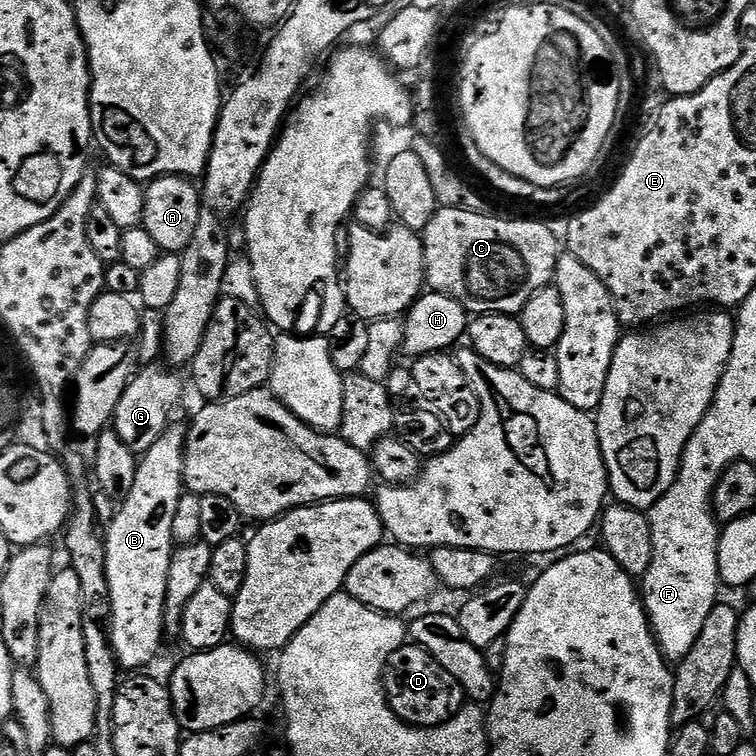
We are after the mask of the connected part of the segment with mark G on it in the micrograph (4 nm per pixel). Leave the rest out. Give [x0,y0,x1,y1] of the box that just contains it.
[111,366,184,454]

